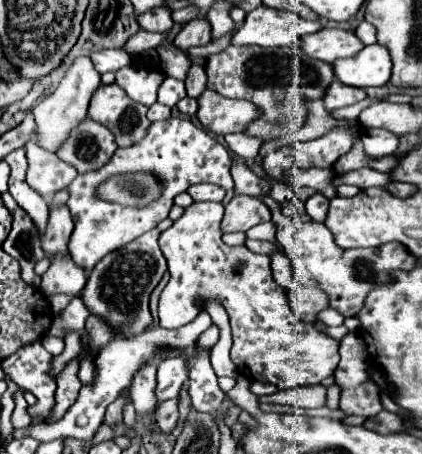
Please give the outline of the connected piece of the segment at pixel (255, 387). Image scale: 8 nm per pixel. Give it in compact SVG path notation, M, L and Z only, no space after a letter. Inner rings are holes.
M251 380L249 382L249 390L255 394L255 396L263 396L263 394L275 394L277 388L267 384L267 382L259 382L259 380Z

